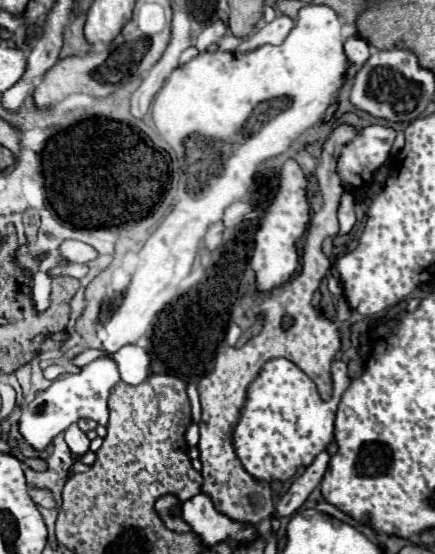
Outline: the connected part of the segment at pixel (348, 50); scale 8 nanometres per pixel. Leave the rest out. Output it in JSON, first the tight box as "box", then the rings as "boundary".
{"box":[344,33,370,81],"boundary":[[[356,33],[344,43],[344,53],[346,53],[346,59],[350,63],[350,67],[346,69],[344,73],[344,79],[346,81],[352,81],[354,75],[362,69],[362,65],[368,61],[370,57],[370,47],[366,45],[364,39],[360,39]]]}

